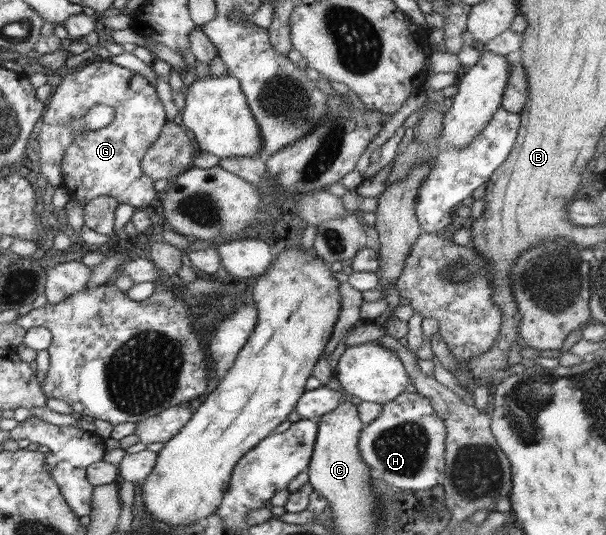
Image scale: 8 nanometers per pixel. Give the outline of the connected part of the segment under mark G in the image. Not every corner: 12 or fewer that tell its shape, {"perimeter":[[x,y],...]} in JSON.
{"perimeter":[[104,60],[63,72],[44,124],[97,105],[115,118],[81,132],[62,170],[71,200],[151,206],[141,161],[164,102],[149,80]]}

